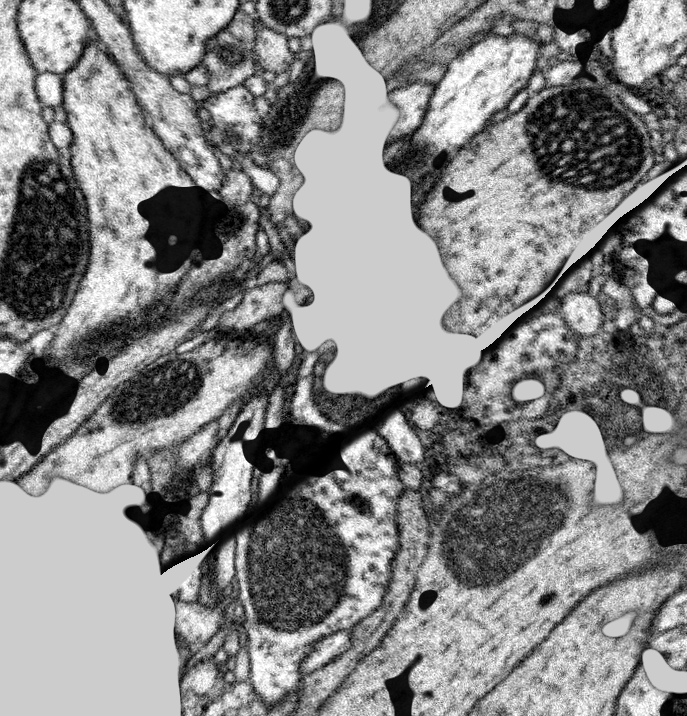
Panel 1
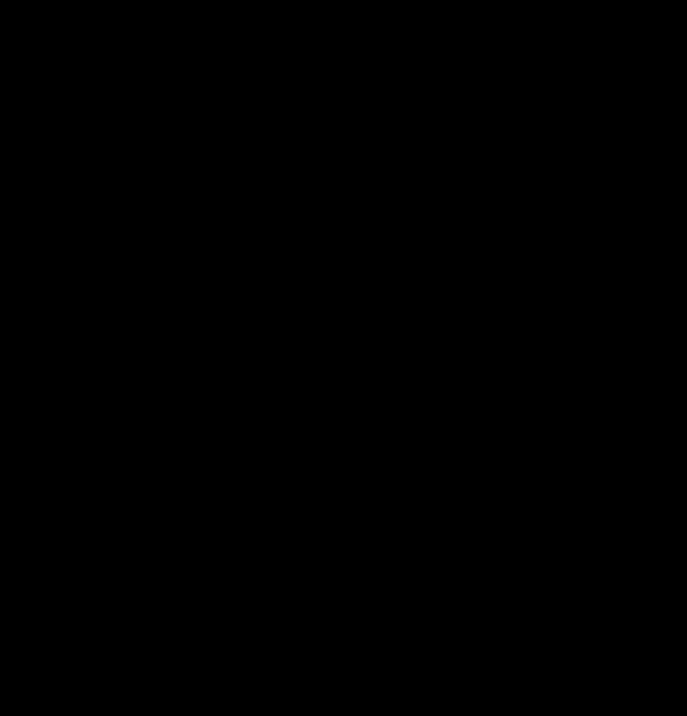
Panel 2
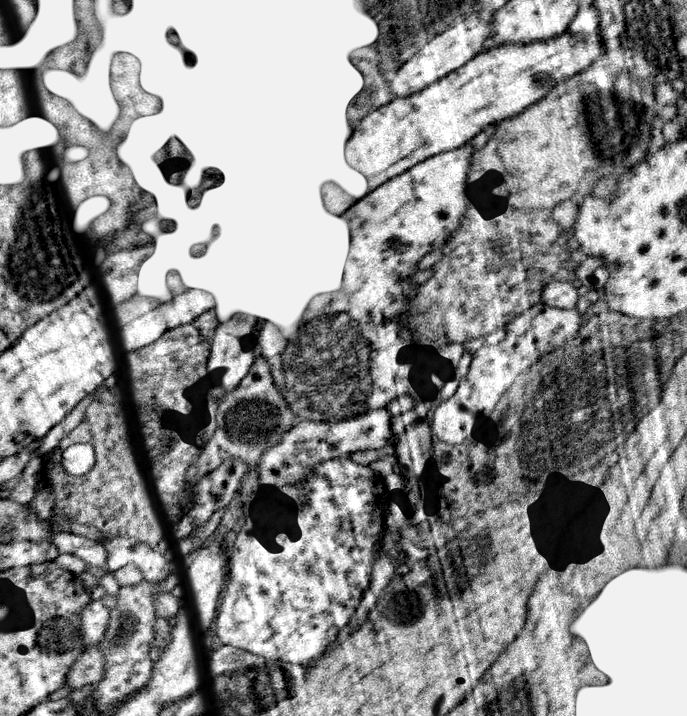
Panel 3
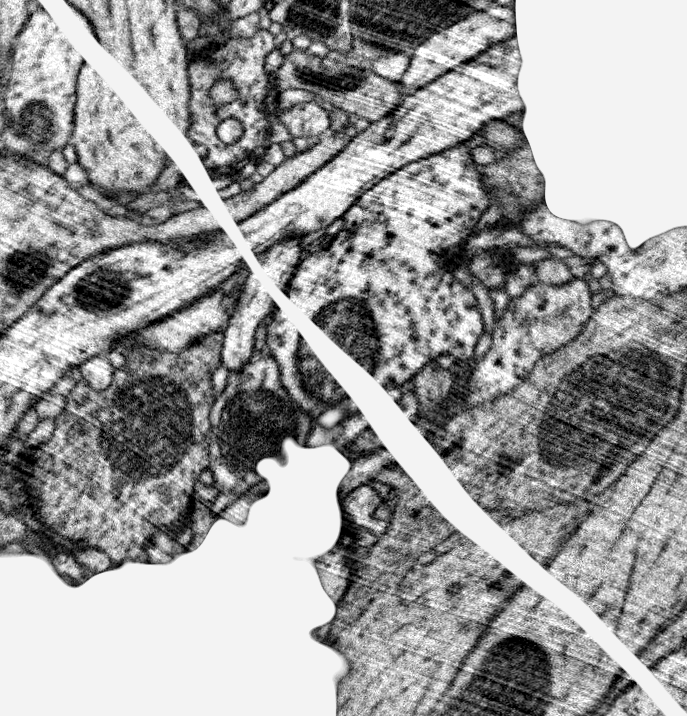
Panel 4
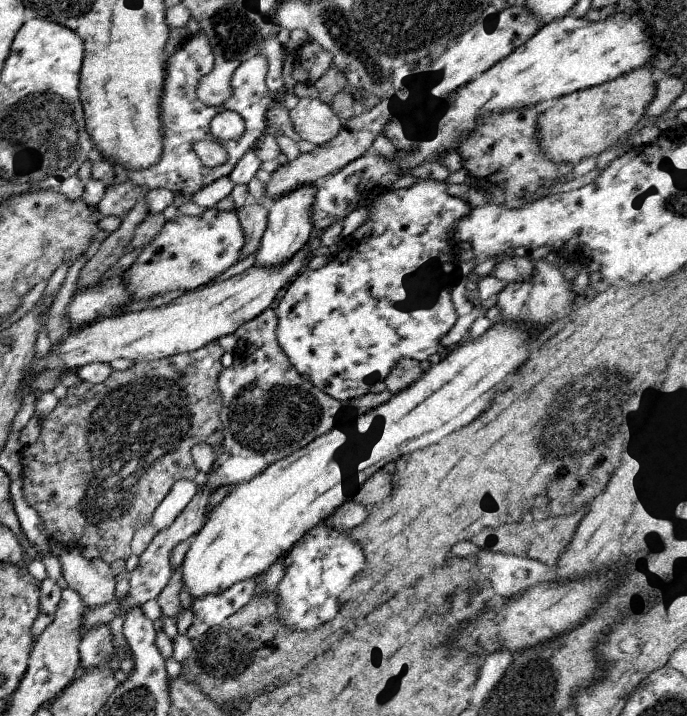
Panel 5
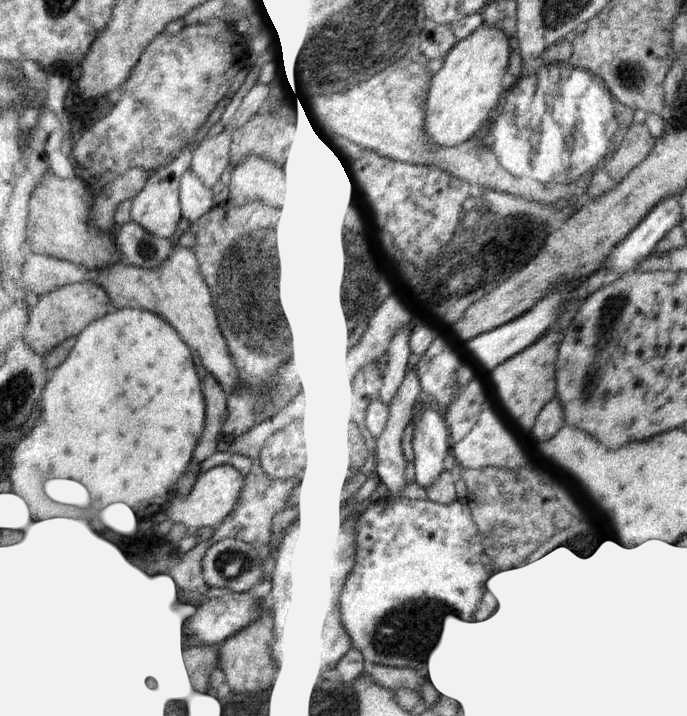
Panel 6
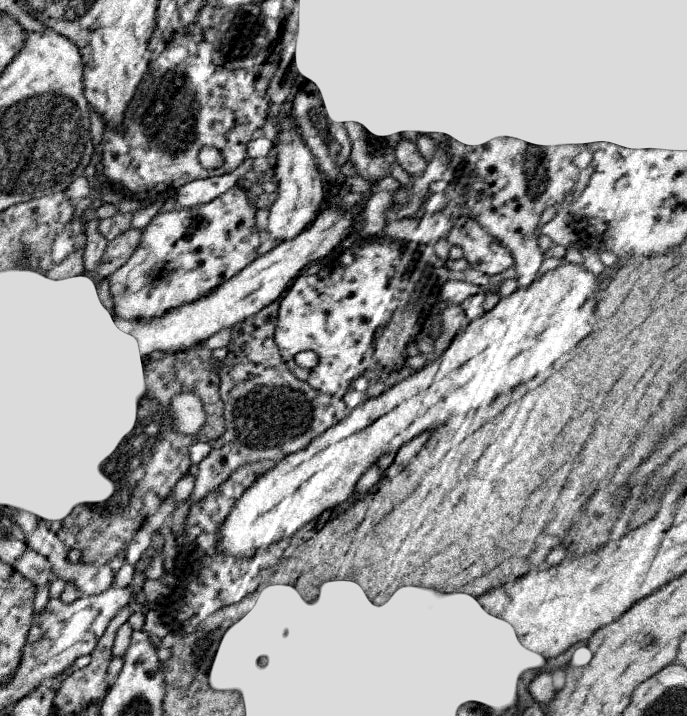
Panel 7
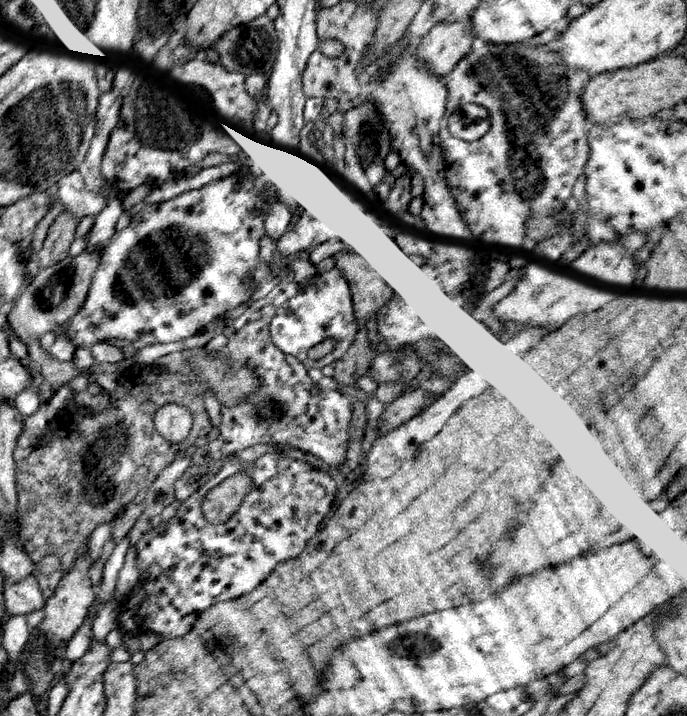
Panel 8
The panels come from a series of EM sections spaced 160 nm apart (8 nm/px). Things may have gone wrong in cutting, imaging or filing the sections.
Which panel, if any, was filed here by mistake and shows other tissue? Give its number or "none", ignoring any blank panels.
6

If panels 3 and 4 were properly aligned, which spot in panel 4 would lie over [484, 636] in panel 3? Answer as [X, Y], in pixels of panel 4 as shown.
[468, 631]

